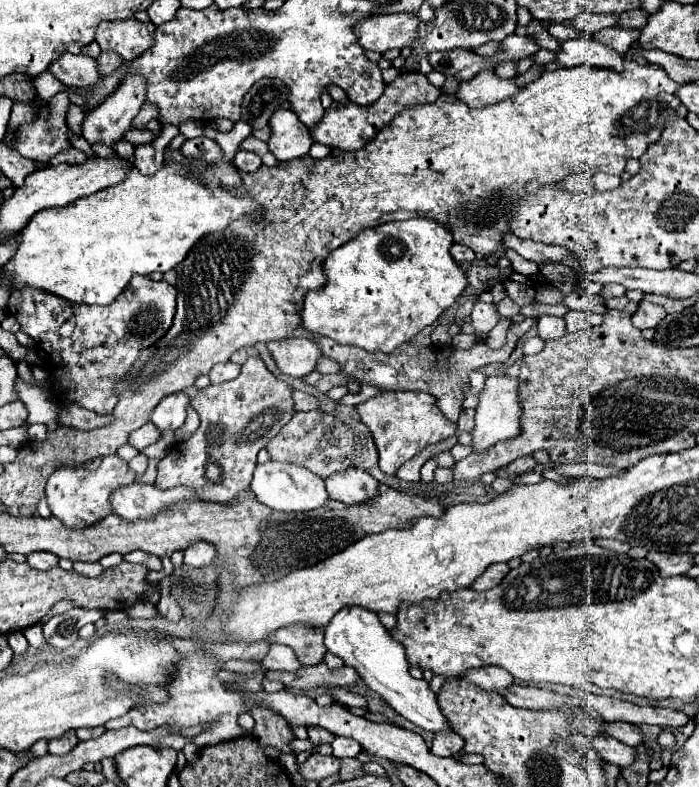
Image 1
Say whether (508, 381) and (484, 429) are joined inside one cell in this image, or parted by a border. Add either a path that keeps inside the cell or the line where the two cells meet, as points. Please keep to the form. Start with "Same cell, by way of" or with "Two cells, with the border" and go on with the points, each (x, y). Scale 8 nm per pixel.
Same cell, by way of (489, 402)

